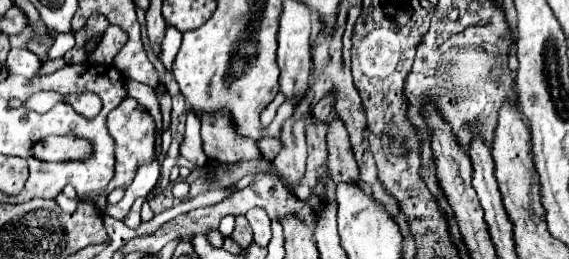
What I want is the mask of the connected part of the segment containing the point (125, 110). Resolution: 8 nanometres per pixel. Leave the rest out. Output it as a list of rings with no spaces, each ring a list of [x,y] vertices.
[[[124,98],[120,102],[120,106],[116,106],[110,114],[108,114],[108,120],[106,120],[106,126],[108,126],[108,132],[110,136],[114,138],[116,142],[116,174],[112,178],[112,184],[108,185],[108,188],[105,192],[106,195],[109,195],[116,188],[122,188],[126,190],[134,176],[136,176],[136,170],[138,166],[142,164],[148,164],[156,158],[156,152],[154,152],[154,118],[150,116],[150,112],[140,106],[134,98]]]

